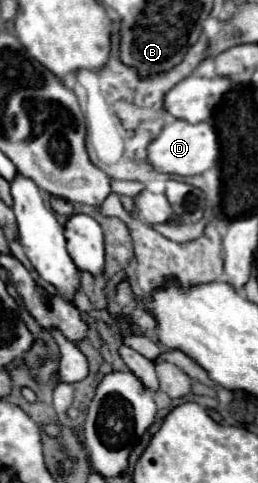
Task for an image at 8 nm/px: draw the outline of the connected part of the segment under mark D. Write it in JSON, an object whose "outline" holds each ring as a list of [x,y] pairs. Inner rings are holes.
{"outline":[[[175,119],[163,127],[159,137],[147,149],[147,161],[161,173],[173,175],[199,175],[207,169],[215,167],[219,161],[219,141],[212,121],[201,123],[187,123],[183,119]]]}

